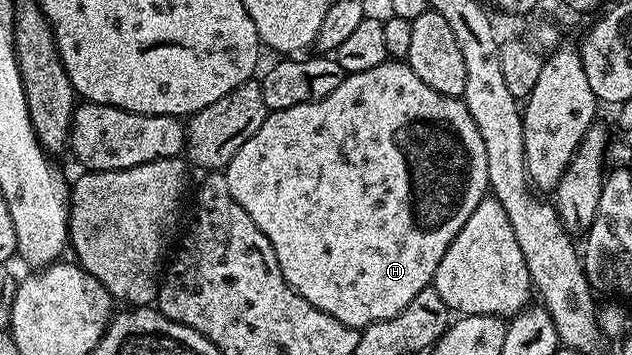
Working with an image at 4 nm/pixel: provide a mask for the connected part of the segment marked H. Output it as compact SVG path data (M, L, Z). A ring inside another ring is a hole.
M386 60L367 72L346 74L343 84L339 84L331 96L323 96L323 100L270 112L263 124L259 124L259 132L255 132L255 136L235 152L223 173L231 196L235 196L243 212L255 220L259 232L271 240L271 248L275 248L287 284L291 284L291 288L295 288L295 292L315 308L354 328L364 328L373 322L399 316L403 308L423 292L423 288L431 285L435 268L439 268L439 260L443 260L443 252L447 252L459 228L467 224L467 216L475 212L489 190L487 148L483 148L483 136L479 136L479 128L475 128L475 120L471 120L471 112L467 112L464 101L443 96L435 92L435 88L427 88L427 84L423 84L423 80L419 80L419 76L415 76L410 66L401 60Z

